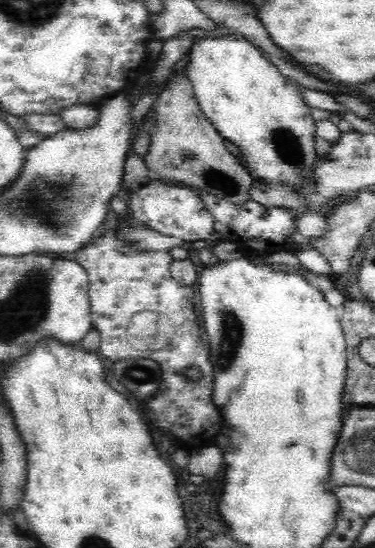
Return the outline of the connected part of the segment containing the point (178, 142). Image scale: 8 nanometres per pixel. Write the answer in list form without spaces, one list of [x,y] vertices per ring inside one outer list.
[[[176,76],[166,85],[168,88],[156,102],[156,114],[152,120],[154,130],[148,138],[148,150],[144,154],[150,177],[188,185],[230,203],[242,204],[251,200],[251,175],[240,166],[239,160],[233,158],[224,146],[220,133],[216,132],[202,113],[190,79],[187,76]]]

